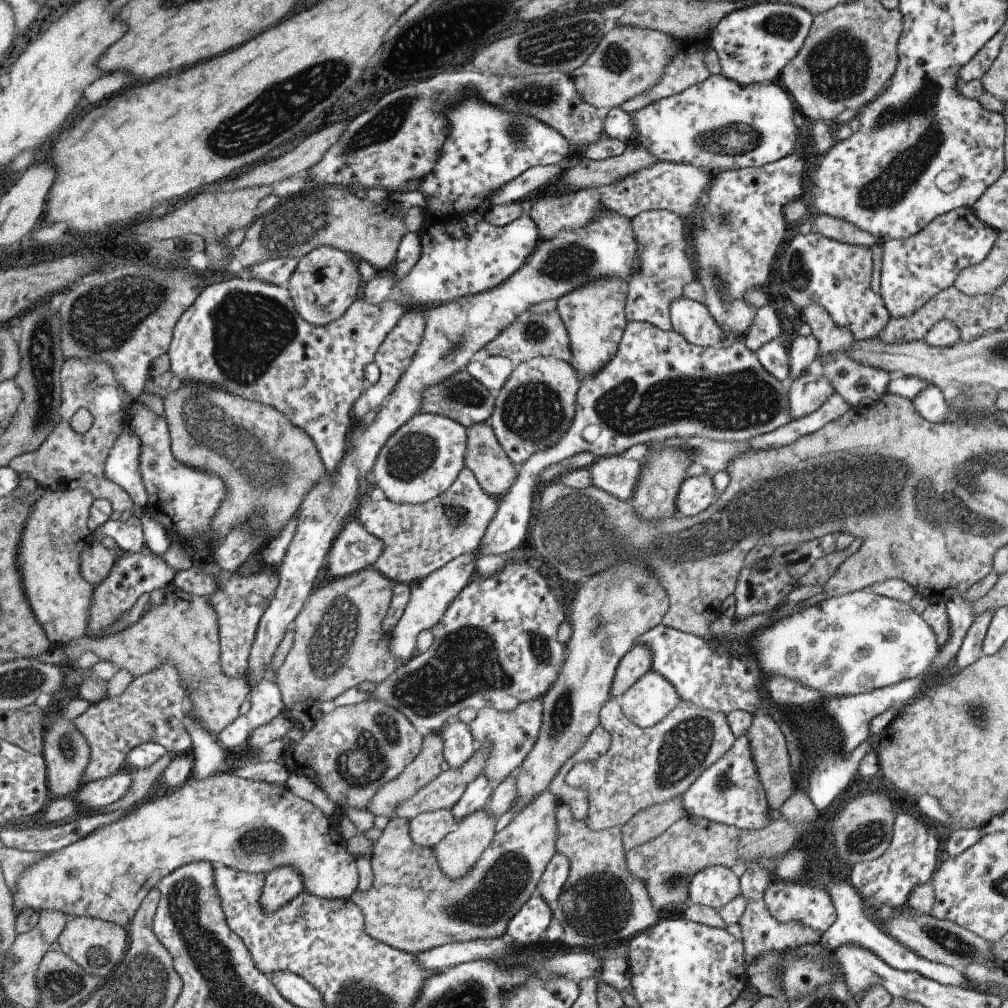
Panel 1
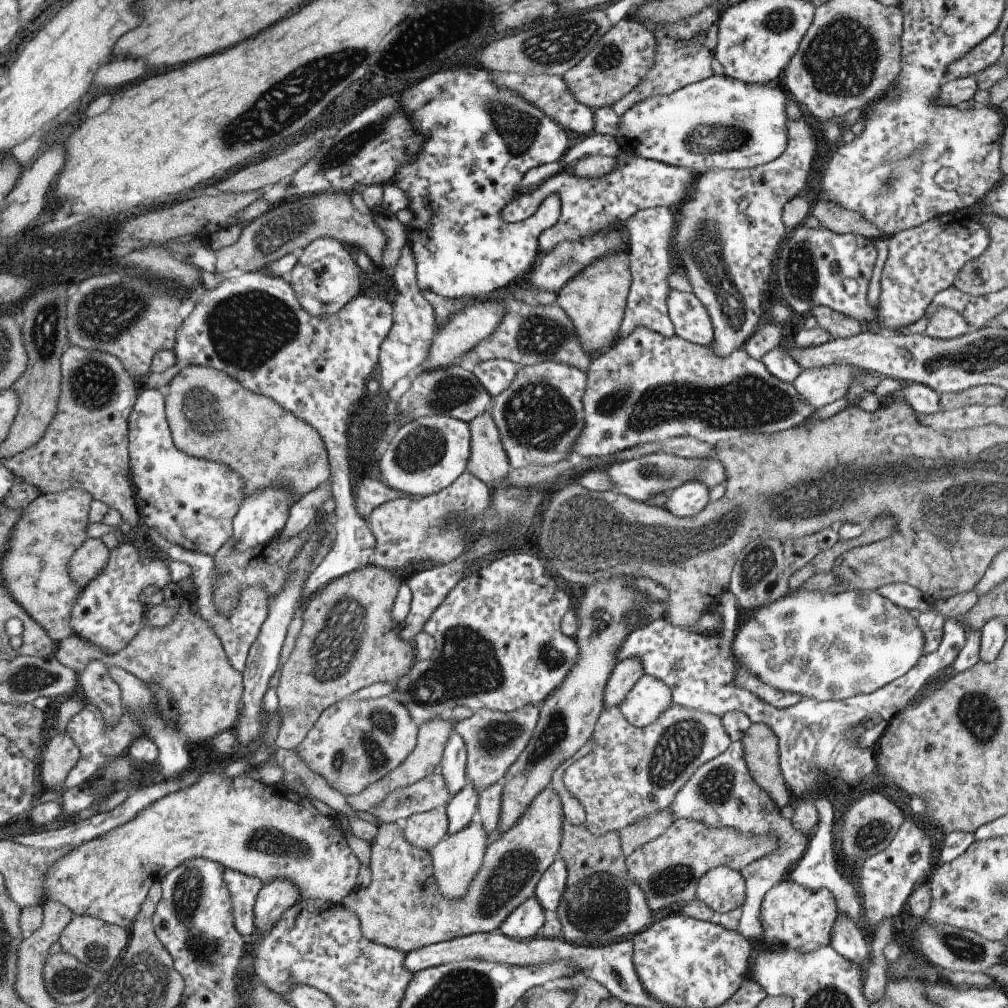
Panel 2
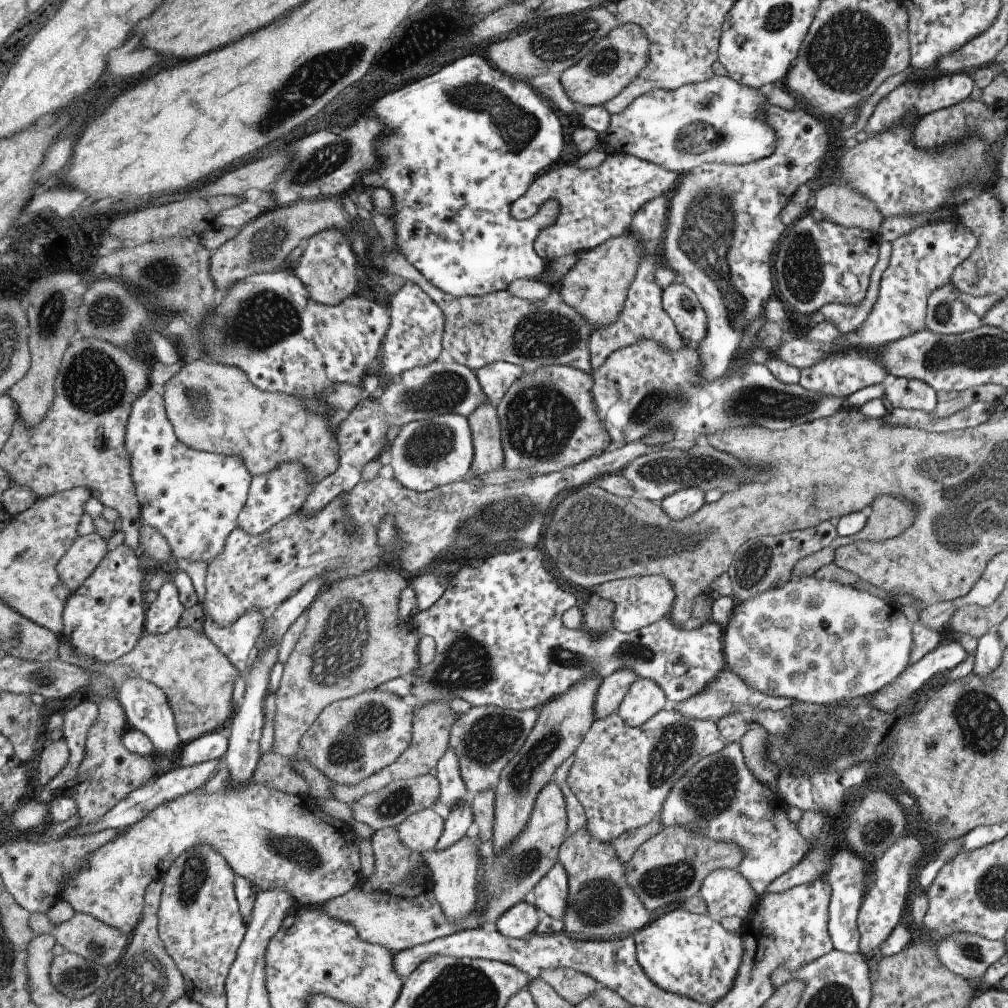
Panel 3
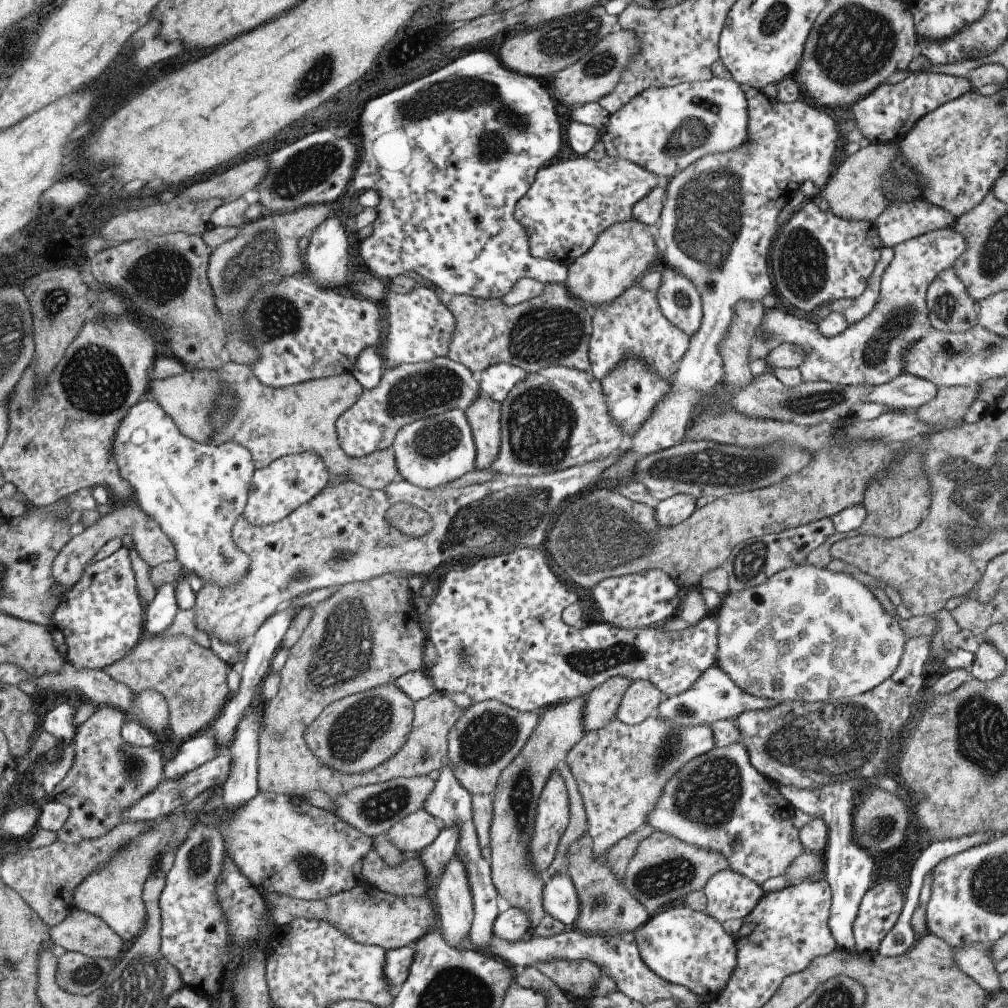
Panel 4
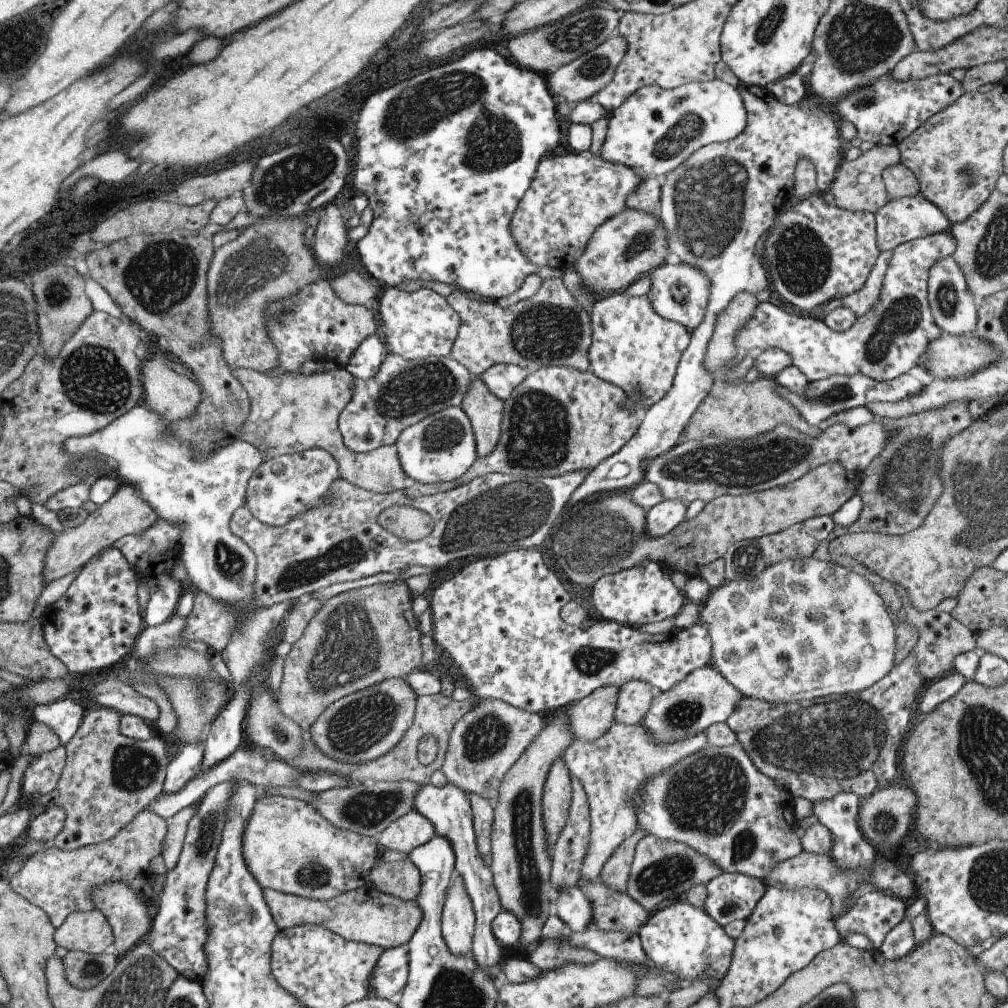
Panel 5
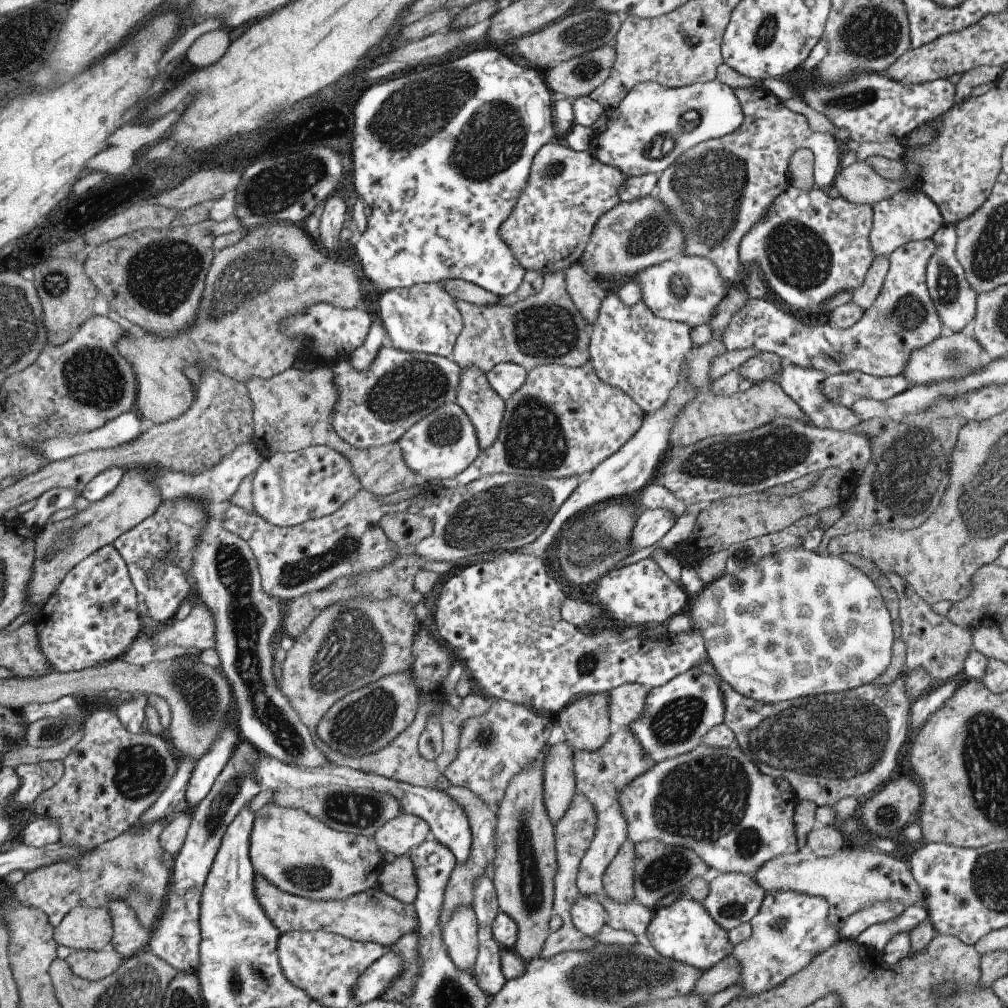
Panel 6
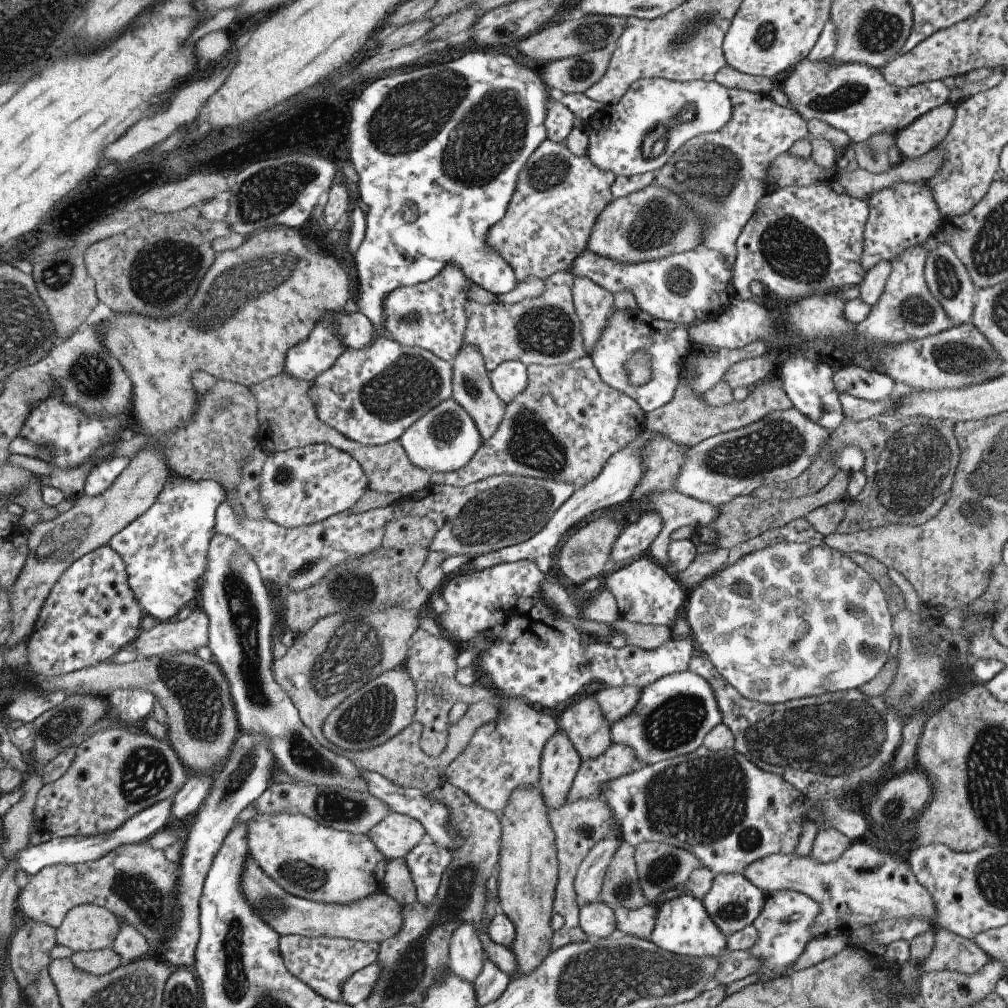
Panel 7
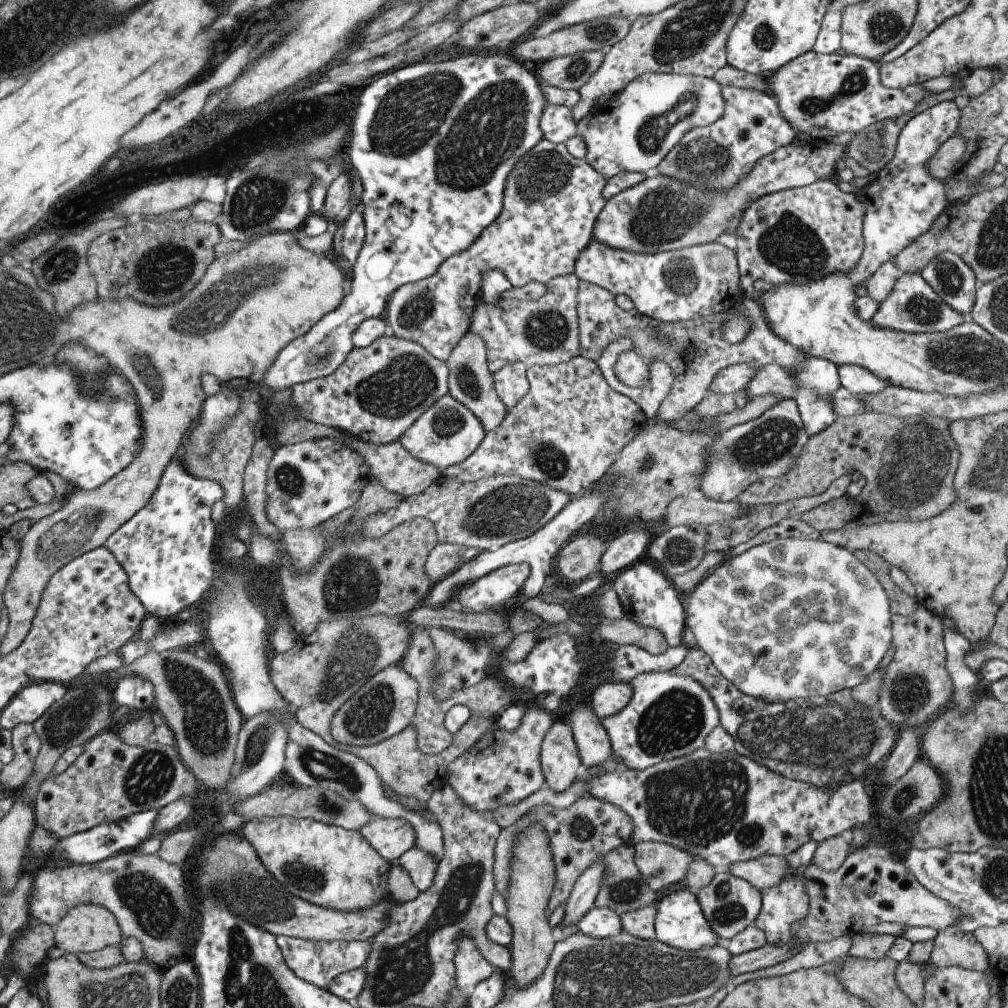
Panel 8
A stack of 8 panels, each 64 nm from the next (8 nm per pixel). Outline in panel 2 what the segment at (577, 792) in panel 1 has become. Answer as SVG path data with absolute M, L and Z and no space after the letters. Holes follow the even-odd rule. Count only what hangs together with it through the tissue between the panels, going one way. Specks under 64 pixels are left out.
M589 740L580 750L578 750L575 758L570 758L563 762L555 771L552 776L550 787L554 788L562 800L563 812L566 820L570 820L574 826L584 825L586 822L586 813L582 804L578 802L578 798L574 796L564 784L563 774L566 772L566 769L574 764L577 760L580 760L584 754L592 752L592 748L596 746L594 740Z

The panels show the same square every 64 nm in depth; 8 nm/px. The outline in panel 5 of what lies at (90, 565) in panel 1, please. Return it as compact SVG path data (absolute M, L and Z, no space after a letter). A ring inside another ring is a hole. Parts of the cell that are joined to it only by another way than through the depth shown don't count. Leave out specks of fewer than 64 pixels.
M120 484L117 492L102 507L92 512L85 522L57 534L55 544L49 549L45 559L45 586L53 580L64 578L76 572L83 564L106 547L112 547L123 537L142 537L155 523L157 515L143 502L133 485Z

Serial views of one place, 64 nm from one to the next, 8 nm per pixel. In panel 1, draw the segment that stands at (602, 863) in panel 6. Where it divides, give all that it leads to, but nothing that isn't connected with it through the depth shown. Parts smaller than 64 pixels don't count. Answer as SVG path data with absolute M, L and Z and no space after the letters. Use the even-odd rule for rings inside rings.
M610 696L599 713L599 726L612 738L608 753L603 752L594 761L584 761L572 768L566 776L569 786L582 787L589 797L586 816L588 827L594 831L627 825L640 810L684 795L694 782L711 768L734 744L736 738L730 730L726 715L682 701L661 722L652 727L638 727L622 713L618 698Z

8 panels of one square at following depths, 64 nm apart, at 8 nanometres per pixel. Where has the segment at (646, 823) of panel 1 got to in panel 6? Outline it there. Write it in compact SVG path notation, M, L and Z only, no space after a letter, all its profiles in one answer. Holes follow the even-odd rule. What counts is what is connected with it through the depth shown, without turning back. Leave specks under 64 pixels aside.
M626 839L603 876L603 894L614 902L634 902L635 844Z

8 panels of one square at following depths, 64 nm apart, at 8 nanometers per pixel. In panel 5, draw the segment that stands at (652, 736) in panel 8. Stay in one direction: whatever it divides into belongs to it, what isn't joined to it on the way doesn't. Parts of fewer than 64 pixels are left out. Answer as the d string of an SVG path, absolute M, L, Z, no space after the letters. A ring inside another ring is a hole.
M712 665L694 670L686 681L674 689L662 691L654 698L653 706L645 720L638 725L648 728L653 737L668 743L706 731L711 725L726 723L737 710L739 703L746 698Z

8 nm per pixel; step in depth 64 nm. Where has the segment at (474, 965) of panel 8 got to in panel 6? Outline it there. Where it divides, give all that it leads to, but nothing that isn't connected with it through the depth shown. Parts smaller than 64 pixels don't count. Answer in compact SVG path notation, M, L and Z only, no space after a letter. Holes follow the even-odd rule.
M458 906L452 914L441 932L446 956L454 962L456 970L474 972L478 958L478 922L474 909Z

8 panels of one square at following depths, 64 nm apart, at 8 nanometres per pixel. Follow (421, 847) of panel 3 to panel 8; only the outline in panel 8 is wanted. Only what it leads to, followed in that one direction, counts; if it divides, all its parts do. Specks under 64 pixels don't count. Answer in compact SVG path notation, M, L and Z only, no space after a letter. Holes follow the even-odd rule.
M402 818L372 820L360 828L360 834L391 864L416 844L416 832L412 824Z

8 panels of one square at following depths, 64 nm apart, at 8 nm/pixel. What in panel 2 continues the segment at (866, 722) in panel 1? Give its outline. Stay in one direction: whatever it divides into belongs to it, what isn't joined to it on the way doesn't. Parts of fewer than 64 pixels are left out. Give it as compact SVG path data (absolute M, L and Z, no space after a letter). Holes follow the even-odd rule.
M960 615L948 616L945 620L944 634L942 642L934 652L925 654L916 666L912 666L904 676L897 678L890 684L883 686L880 690L875 690L870 694L856 695L847 699L840 699L835 701L818 702L818 700L804 700L796 706L791 706L782 710L762 702L756 694L748 692L746 688L742 688L734 678L738 672L738 664L732 656L732 634L726 634L721 631L697 633L694 629L686 627L674 626L670 624L665 617L653 620L644 628L631 631L628 638L624 640L622 648L618 650L618 660L616 664L620 664L626 658L640 658L642 668L644 668L644 675L652 676L652 678L659 678L672 692L672 702L674 705L683 706L689 709L696 709L707 713L712 713L721 717L728 711L740 711L748 715L751 723L766 724L770 726L770 730L776 734L778 738L778 746L780 746L780 768L782 768L782 780L786 782L792 800L811 800L813 801L814 794L820 788L826 790L836 791L840 784L856 784L858 783L858 776L868 776L870 772L875 772L877 768L876 756L872 756L870 752L862 752L858 750L858 738L865 732L862 728L862 722L873 716L882 716L884 720L890 720L896 716L904 707L908 705L920 689L938 670L948 668L954 664L958 654L962 652L964 643L967 639L966 628L962 626Z

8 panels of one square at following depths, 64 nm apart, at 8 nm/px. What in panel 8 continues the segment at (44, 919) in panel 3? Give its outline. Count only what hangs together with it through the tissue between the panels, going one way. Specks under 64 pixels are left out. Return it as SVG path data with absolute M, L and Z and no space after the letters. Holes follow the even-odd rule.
M80 904L62 916L53 927L55 946L67 953L80 954L102 950L107 946L120 946L123 936L117 918L100 904Z

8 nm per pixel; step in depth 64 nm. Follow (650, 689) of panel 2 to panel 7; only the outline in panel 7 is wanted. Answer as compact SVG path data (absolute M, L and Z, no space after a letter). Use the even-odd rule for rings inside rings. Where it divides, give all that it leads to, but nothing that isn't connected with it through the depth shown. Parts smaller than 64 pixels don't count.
M622 685L602 688L594 696L604 718L610 724L614 724L614 722L626 718L636 708L636 704L640 700L640 692L642 690L639 686Z

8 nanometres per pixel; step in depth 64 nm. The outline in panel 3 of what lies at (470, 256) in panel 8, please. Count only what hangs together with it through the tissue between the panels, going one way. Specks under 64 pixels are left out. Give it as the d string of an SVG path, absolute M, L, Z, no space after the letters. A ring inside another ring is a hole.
M614 153L598 169L578 169L576 162L547 170L529 185L529 190L511 205L514 219L534 216L540 206L551 198L558 199L560 213L556 223L535 241L535 252L546 262L563 255L590 251L609 239L624 235L634 214L657 197L672 198L681 182L682 173L639 160L628 154ZM412 280L406 282L390 300L391 324L381 345L377 365L389 381L401 376L406 370L422 367L436 361L442 352L443 311Z

